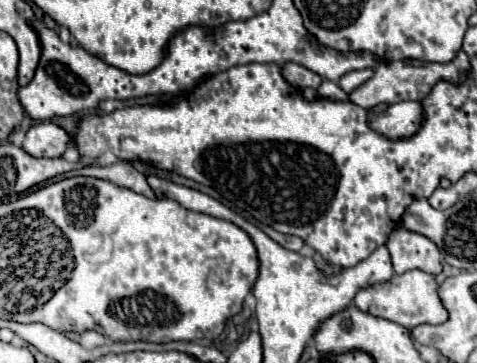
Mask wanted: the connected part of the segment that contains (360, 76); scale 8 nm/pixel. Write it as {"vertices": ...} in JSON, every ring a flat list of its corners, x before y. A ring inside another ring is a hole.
{"vertices":[[370,68,350,71,350,73,346,73,346,75,340,79,340,83,338,83,338,85,340,85,340,89,342,89,342,91,350,93,350,91,354,91,354,87,360,87,364,81,370,79,373,73,373,69]]}

